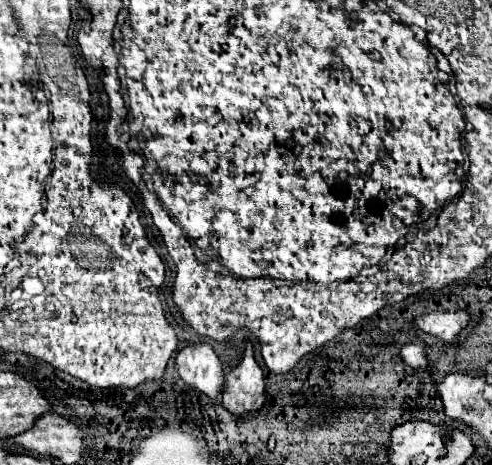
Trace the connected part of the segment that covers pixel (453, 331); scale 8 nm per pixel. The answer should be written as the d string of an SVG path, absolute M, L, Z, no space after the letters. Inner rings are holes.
M431 312L415 318L415 324L429 334L435 334L437 338L451 342L461 328L465 328L469 322L469 316L465 312Z

